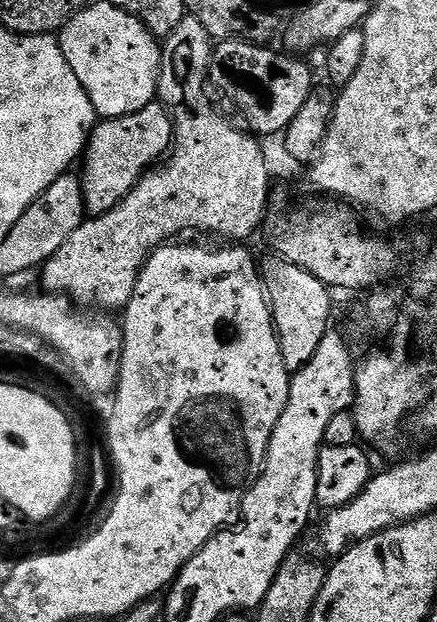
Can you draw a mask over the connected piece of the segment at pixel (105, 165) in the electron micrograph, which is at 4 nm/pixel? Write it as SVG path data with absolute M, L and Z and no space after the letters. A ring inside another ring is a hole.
M156 100L149 103L141 112L133 112L120 118L104 118L98 123L97 132L87 140L87 148L81 158L81 185L83 187L83 206L90 217L96 218L121 204L125 196L137 185L143 175L156 165L170 151L175 136L175 123L171 121L168 107Z

